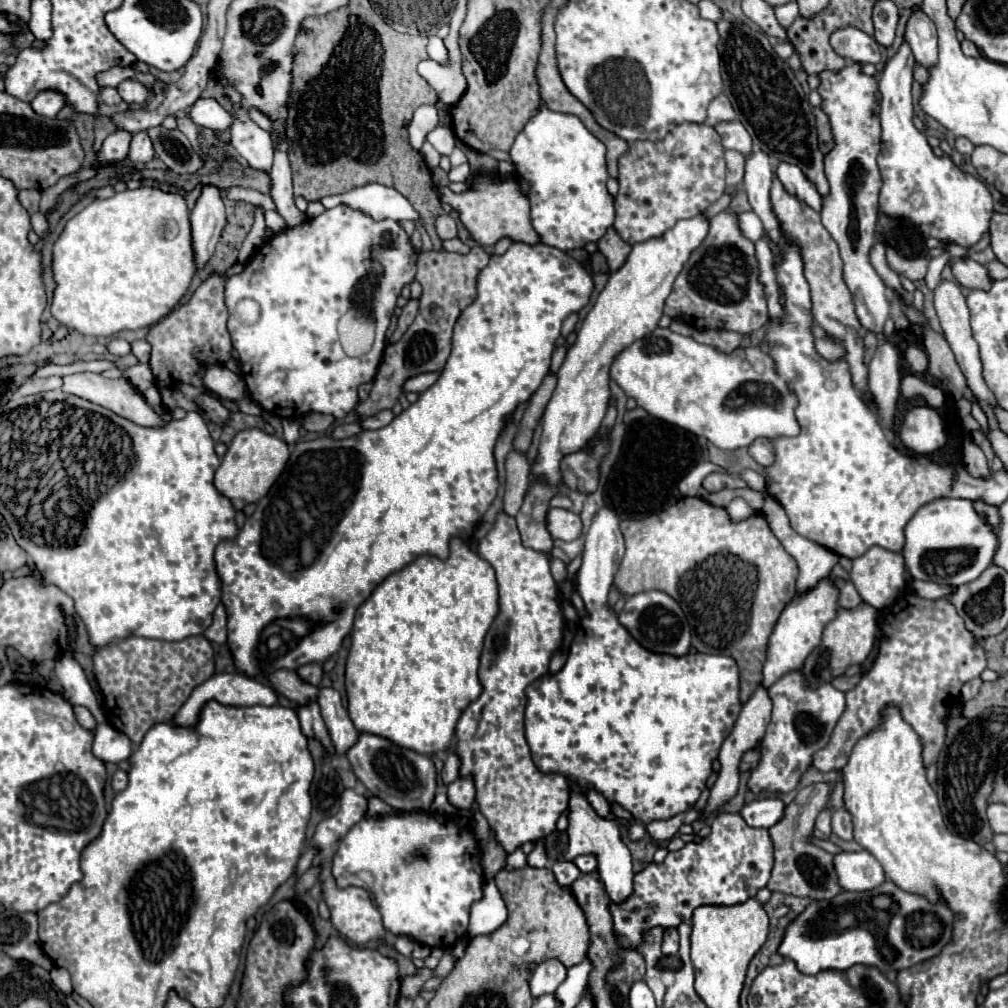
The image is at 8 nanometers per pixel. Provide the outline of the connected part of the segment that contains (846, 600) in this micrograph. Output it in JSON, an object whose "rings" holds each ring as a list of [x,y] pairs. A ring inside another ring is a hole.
{"rings":[[[831,578],[831,580],[839,590],[839,606],[841,608],[855,608],[857,604],[861,604],[861,596],[857,594],[855,586],[849,580],[843,580],[843,578]]]}

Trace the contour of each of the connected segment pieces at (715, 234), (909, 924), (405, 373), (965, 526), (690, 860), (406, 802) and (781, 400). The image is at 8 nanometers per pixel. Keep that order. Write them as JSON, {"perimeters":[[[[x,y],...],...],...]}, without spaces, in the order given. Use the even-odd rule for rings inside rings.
{"perimeters":[[[[719,212],[711,220],[711,230],[697,250],[693,250],[687,268],[677,276],[669,298],[665,300],[663,314],[673,320],[683,320],[693,328],[719,328],[739,332],[741,336],[759,330],[767,320],[767,294],[759,282],[759,262],[755,258],[755,246],[739,232],[739,214],[737,212]]],[[[891,880],[869,892],[843,892],[833,900],[811,902],[787,928],[779,946],[779,954],[795,960],[803,974],[817,974],[821,970],[847,970],[853,964],[877,966],[881,972],[905,970],[923,960],[937,956],[949,942],[953,932],[955,914],[947,908],[947,902],[929,902],[925,896],[903,892]],[[923,914],[935,914],[943,922],[945,940],[939,936],[927,944],[921,944],[913,936],[913,928],[921,924]]],[[[473,246],[469,254],[453,254],[447,250],[423,250],[417,260],[415,280],[423,286],[419,298],[419,314],[413,324],[403,334],[403,340],[389,344],[383,352],[383,360],[373,380],[373,390],[365,402],[359,402],[359,418],[377,414],[379,410],[393,408],[399,394],[403,392],[403,382],[421,372],[439,372],[443,370],[449,352],[451,352],[451,334],[453,326],[465,306],[475,300],[477,294],[477,274],[489,262],[489,254],[481,246]]],[[[939,498],[919,508],[905,528],[903,558],[915,580],[929,580],[937,584],[967,584],[981,576],[993,562],[999,546],[997,532],[987,520],[975,512],[969,500]]],[[[719,812],[711,822],[711,834],[701,838],[701,842],[687,842],[677,852],[667,852],[665,860],[661,864],[649,862],[647,868],[635,874],[633,878],[633,894],[615,904],[609,902],[609,912],[613,918],[613,932],[617,942],[623,948],[635,950],[639,944],[643,944],[643,936],[653,928],[679,928],[681,922],[689,922],[693,916],[693,910],[699,906],[733,906],[747,902],[753,898],[761,888],[767,886],[771,878],[773,868],[773,844],[767,828],[751,828],[739,812]]],[[[361,734],[359,742],[347,752],[347,758],[353,766],[355,776],[367,786],[367,790],[381,798],[395,810],[417,810],[427,812],[435,798],[437,790],[437,770],[429,756],[417,754],[407,748],[399,748],[399,764],[397,764],[397,746],[381,736]]],[[[655,328],[649,336],[635,340],[617,354],[609,376],[651,416],[689,430],[695,436],[705,436],[721,450],[747,448],[761,436],[773,440],[779,436],[799,434],[799,424],[795,420],[797,398],[777,376],[773,360],[761,348],[737,348],[731,354],[721,354],[713,346],[699,344],[693,338],[671,332],[669,328]]]]}

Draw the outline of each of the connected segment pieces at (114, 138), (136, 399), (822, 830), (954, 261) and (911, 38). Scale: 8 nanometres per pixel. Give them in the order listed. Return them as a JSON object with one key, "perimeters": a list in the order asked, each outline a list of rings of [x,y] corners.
{"perimeters":[[[[117,130],[115,134],[105,138],[105,142],[99,150],[99,160],[101,162],[111,162],[111,160],[127,158],[129,144],[131,144],[131,134],[127,130]]],[[[91,372],[71,374],[71,376],[63,378],[63,392],[79,396],[83,400],[89,400],[93,404],[99,404],[99,406],[103,406],[103,408],[139,424],[139,426],[161,426],[163,424],[163,420],[155,414],[155,410],[143,400],[143,396],[133,386],[129,386],[129,382],[125,378],[109,380],[109,378],[103,378],[101,374],[91,374]]],[[[825,808],[817,816],[817,822],[815,822],[815,828],[813,828],[813,836],[821,838],[821,840],[829,840],[829,836],[831,836],[831,810],[829,808]]],[[[951,258],[951,272],[955,280],[969,290],[975,290],[975,288],[987,290],[991,284],[987,268],[971,258]]],[[[915,10],[911,14],[911,18],[907,20],[903,40],[909,44],[915,60],[921,66],[929,68],[929,66],[937,64],[937,32],[935,32],[935,24],[931,24],[931,20],[927,18],[927,14],[923,10]]]]}

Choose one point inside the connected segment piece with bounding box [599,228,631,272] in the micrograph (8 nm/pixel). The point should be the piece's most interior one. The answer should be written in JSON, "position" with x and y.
{"position":[611,246]}

